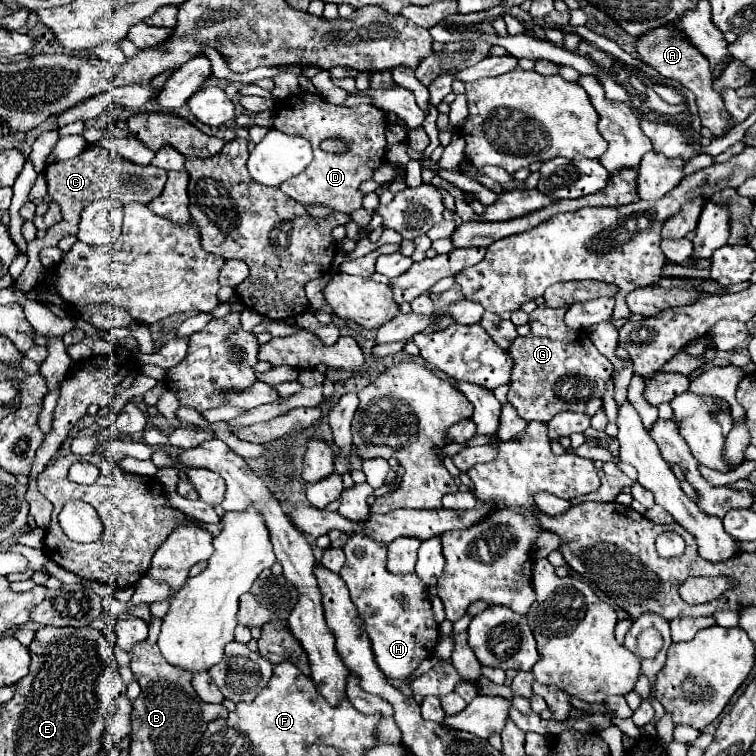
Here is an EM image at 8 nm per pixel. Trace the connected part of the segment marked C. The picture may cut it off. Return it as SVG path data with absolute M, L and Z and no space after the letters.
M87 146L85 152L81 152L79 156L71 158L71 160L63 160L63 162L51 162L45 166L45 180L47 180L47 192L49 196L61 206L63 212L63 220L49 228L43 240L31 240L27 244L27 256L29 262L25 266L25 270L19 276L19 284L15 282L15 286L19 286L21 292L29 292L31 288L37 286L37 282L41 280L41 272L43 266L39 262L39 252L47 246L57 246L57 242L65 236L75 236L77 234L77 224L79 224L79 214L81 210L91 204L93 200L99 198L109 198L115 196L121 204L129 204L129 202L151 202L151 198L157 198L163 192L165 180L167 180L167 172L159 170L155 166L131 166L131 162L123 162L123 158L113 156L107 148L101 146Z

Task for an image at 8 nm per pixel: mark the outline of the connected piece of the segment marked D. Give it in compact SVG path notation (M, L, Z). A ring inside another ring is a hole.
M297 94L289 96L277 104L277 114L273 118L273 128L291 136L301 136L313 146L313 162L299 176L283 182L281 190L299 202L301 206L327 206L337 212L351 214L363 202L359 184L369 180L373 170L385 160L385 118L383 112L371 104L359 104L353 108L335 106L319 98L319 94ZM327 138L343 138L349 146L345 154L327 154L319 144Z

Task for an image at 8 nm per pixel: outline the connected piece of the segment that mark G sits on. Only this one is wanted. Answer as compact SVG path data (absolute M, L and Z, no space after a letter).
M537 306L529 314L531 334L525 338L517 338L509 350L515 366L511 370L507 400L527 422L549 422L557 412L563 410L585 412L593 416L603 406L601 396L605 390L605 382L613 372L613 364L595 348L585 330L573 330L565 324L563 316L567 310L569 306Z

